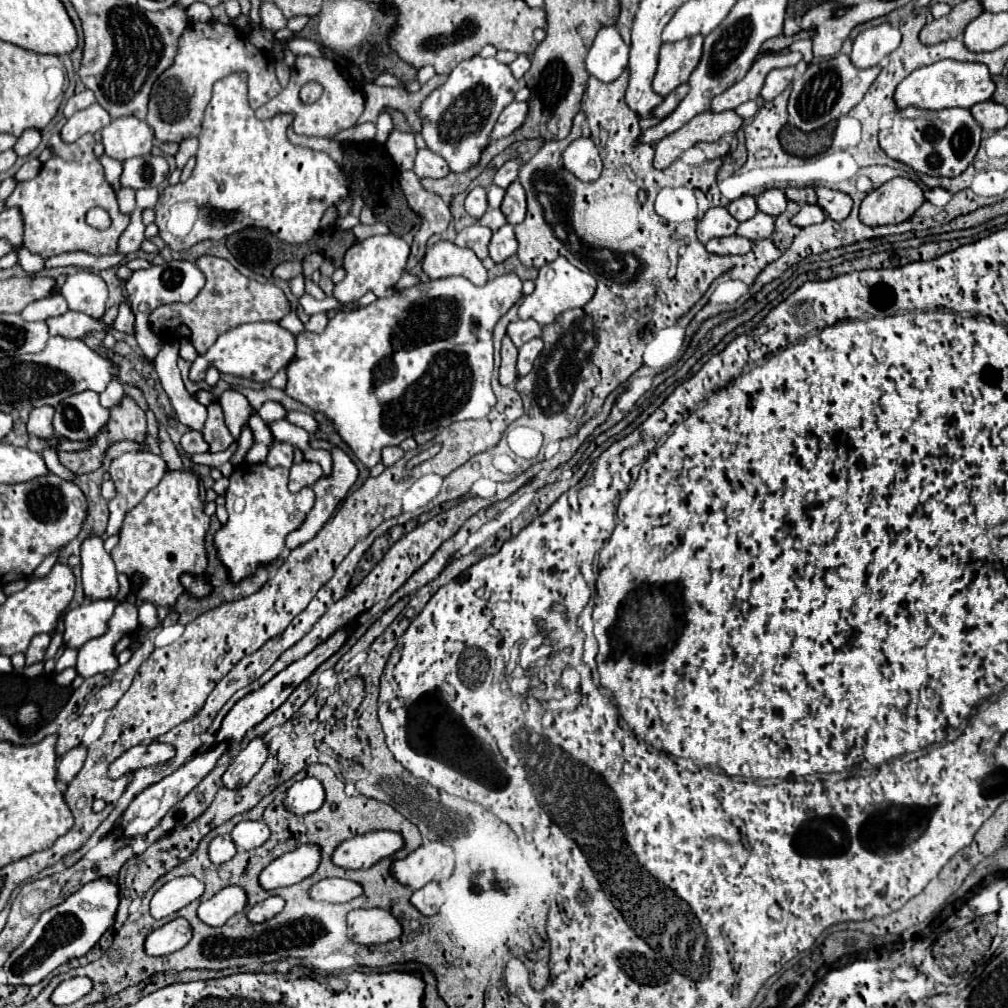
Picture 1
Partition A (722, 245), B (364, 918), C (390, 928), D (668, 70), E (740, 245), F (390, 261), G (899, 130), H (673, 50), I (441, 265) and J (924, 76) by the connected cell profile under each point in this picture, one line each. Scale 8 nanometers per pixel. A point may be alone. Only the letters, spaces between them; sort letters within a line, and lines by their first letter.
A E
B C
D H
F
G
I
J

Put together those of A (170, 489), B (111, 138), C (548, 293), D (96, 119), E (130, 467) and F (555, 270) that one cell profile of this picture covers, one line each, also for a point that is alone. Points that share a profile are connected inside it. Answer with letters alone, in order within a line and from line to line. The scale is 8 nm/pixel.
A
B
C F
D
E

